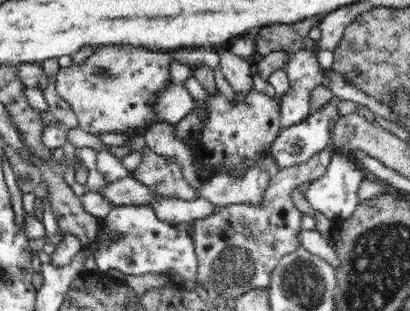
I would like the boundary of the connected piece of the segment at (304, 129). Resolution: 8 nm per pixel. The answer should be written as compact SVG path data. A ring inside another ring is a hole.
M332 98L319 110L300 123L282 127L270 147L278 168L306 163L314 154L329 148L330 123L339 119L336 99Z

